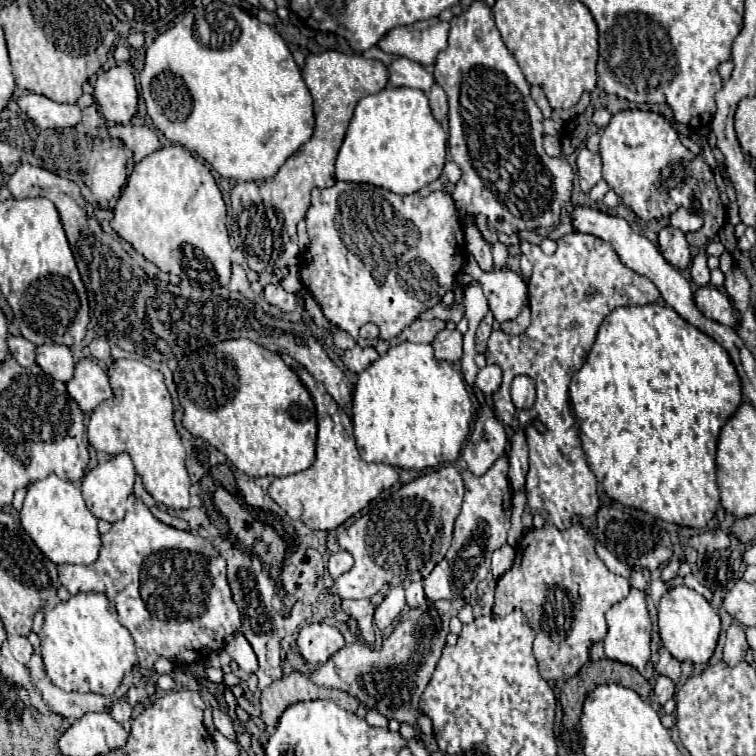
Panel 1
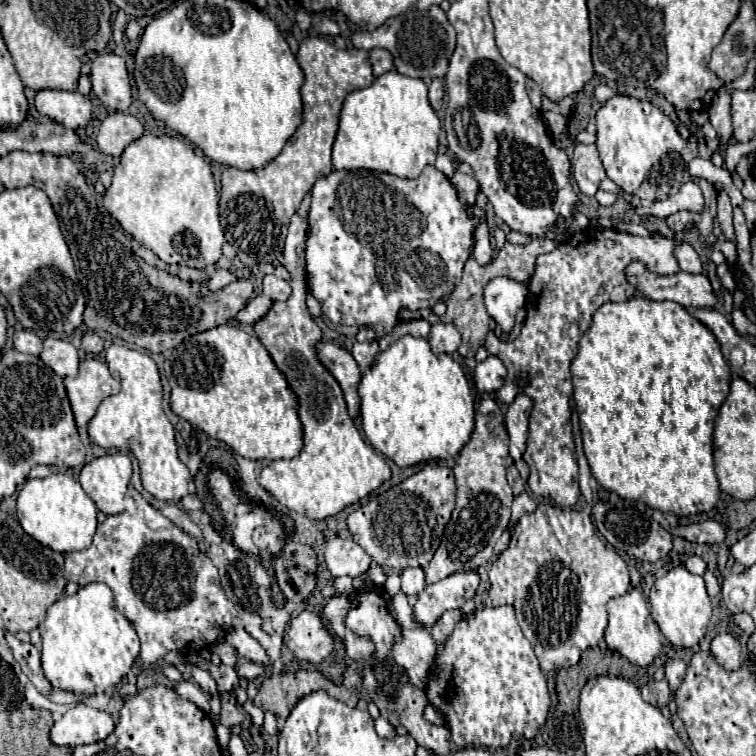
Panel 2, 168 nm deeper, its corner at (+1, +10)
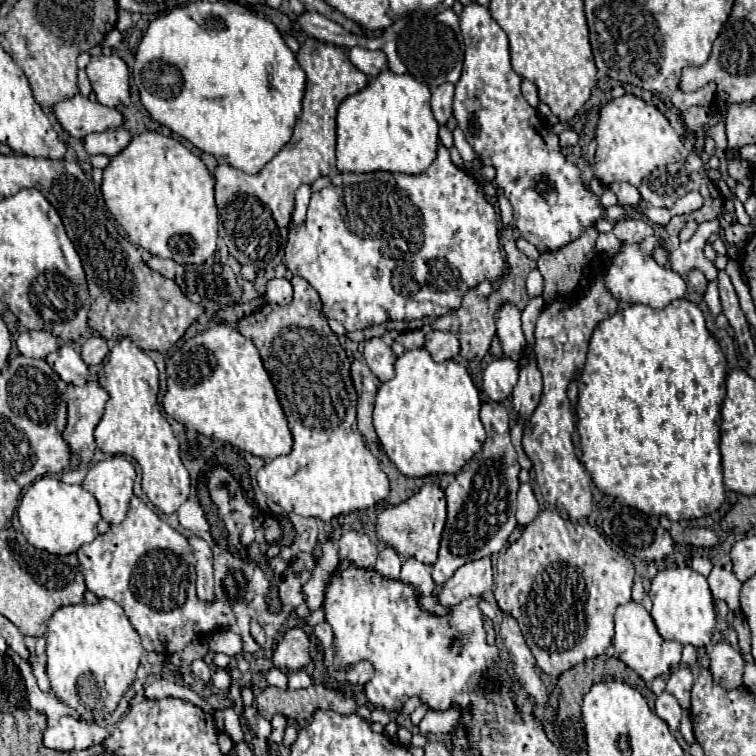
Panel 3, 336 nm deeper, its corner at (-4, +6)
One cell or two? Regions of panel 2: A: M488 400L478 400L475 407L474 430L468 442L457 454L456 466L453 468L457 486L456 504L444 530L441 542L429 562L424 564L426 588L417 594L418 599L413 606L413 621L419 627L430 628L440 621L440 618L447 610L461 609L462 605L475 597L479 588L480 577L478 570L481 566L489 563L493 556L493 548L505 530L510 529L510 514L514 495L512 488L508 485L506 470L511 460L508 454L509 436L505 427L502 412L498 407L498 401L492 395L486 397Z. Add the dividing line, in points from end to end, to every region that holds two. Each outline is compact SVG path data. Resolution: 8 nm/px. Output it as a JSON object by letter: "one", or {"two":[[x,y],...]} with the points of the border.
{"A":{"two":[[477,572],[452,573],[434,583],[426,585]]}}

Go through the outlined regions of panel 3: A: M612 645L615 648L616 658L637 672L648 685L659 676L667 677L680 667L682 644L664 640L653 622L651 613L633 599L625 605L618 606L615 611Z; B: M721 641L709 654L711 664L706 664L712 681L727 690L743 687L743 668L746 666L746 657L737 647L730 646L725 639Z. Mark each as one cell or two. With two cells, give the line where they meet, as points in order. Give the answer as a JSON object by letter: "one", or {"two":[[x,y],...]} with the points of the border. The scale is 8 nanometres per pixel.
{"A":"one","B":"one"}

